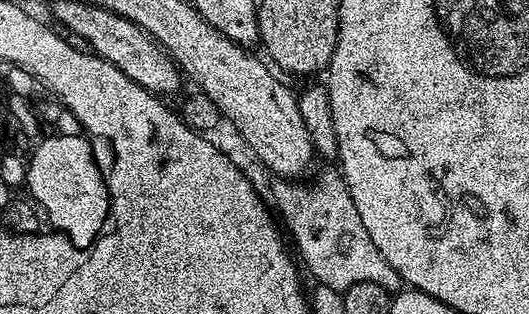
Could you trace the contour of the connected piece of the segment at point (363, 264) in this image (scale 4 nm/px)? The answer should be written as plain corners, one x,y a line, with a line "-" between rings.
338,170
321,172
315,185
303,185
290,178
274,178
271,185
272,204
279,209
289,230
292,231
296,252
307,264
310,273
320,285
344,293
355,283
371,282
387,292
398,292
403,285
401,276
372,242
363,219
356,210
354,200
347,191
345,178

